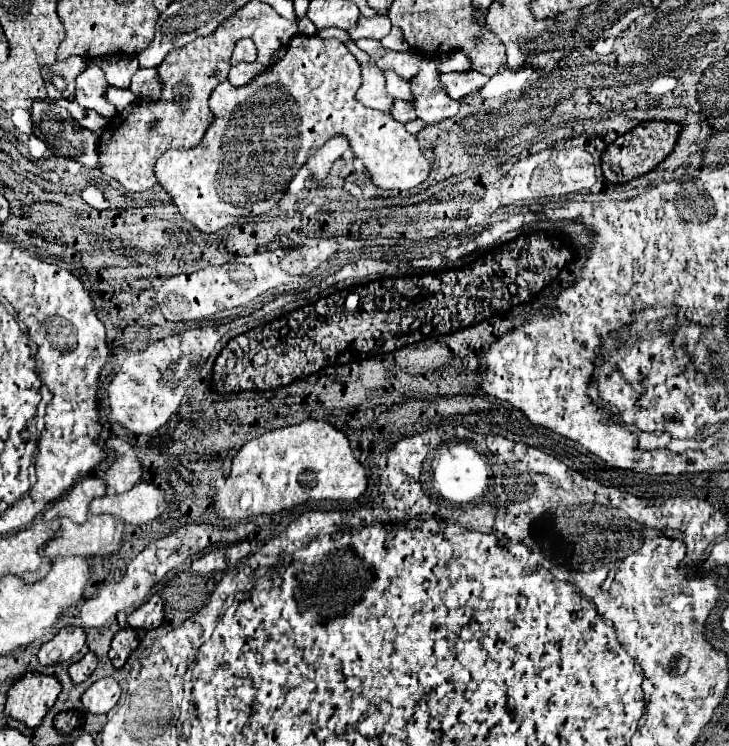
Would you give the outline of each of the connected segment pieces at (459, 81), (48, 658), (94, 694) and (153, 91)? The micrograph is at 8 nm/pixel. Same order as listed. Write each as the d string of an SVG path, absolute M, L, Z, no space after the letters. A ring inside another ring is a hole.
M462 71L462 73L444 73L442 81L452 99L462 99L464 95L474 93L476 89L484 87L488 77L478 71Z
M80 627L60 629L58 635L52 641L48 641L46 645L42 645L42 649L38 651L40 665L54 665L54 663L68 661L82 649L84 639L86 639L86 635Z
M106 677L100 679L96 683L92 683L86 693L82 695L82 703L90 713L108 713L120 699L120 685L116 683L116 679Z
M140 69L130 83L132 93L138 99L154 99L160 95L160 81L156 69Z

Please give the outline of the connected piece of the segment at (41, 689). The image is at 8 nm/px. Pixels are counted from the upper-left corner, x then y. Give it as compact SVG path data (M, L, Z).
M26 673L8 691L4 713L14 721L20 721L30 729L36 729L46 717L46 713L52 709L60 689L62 687L56 677Z

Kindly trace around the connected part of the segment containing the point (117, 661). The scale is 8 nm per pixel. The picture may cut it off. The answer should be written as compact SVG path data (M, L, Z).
M126 627L126 629L120 629L114 639L112 639L112 649L110 649L110 661L114 667L122 667L128 659L128 655L138 647L140 643L140 637L142 633L138 629L132 629L132 627Z

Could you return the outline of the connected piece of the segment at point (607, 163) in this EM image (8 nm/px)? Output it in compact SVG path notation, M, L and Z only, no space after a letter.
M644 121L636 125L632 131L624 133L614 143L610 143L608 149L604 151L602 155L604 177L616 185L616 183L624 183L652 171L660 161L664 161L672 153L680 137L680 131L682 131L680 123L672 123L672 121Z

